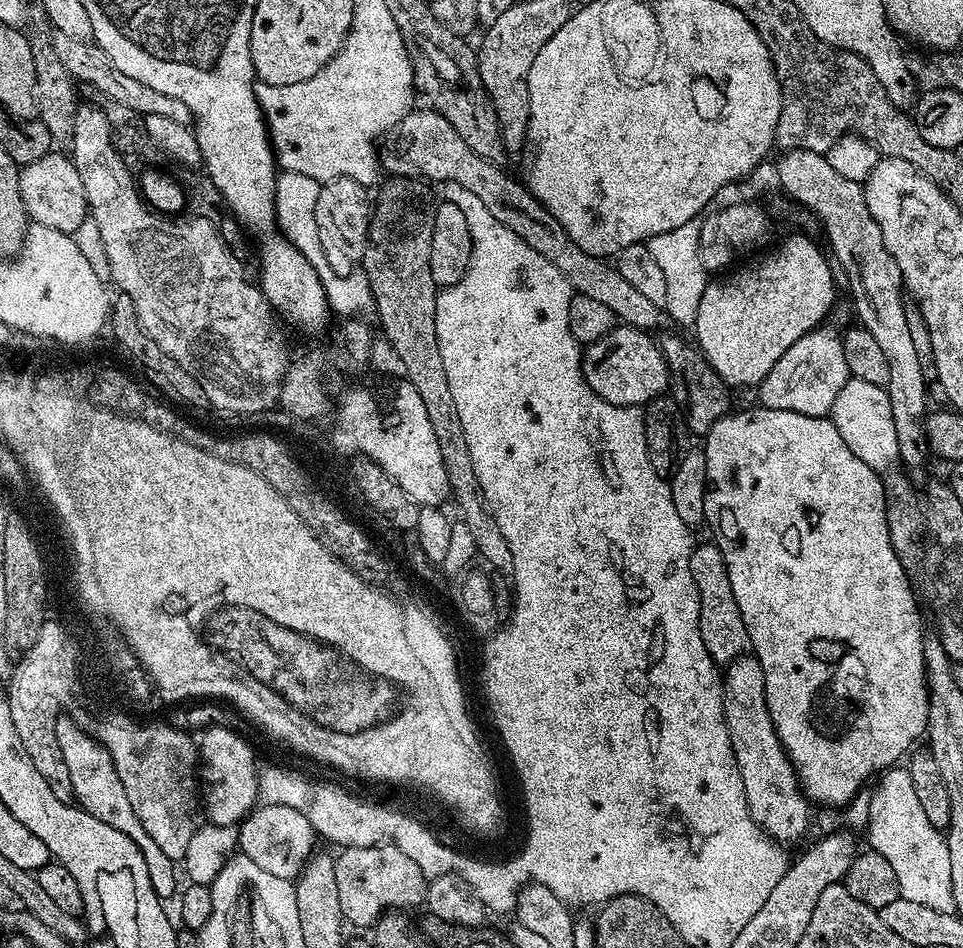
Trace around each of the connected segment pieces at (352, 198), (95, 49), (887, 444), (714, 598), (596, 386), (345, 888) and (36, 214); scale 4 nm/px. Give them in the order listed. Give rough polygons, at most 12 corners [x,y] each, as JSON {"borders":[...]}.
{"borders":[[[354,178],[327,181],[314,215],[330,266],[363,261],[370,196]],[[56,32],[73,81],[143,117],[193,123],[190,106],[122,74],[95,42]],[[848,379],[830,419],[875,472],[899,461],[887,387]],[[715,542],[697,543],[690,574],[702,642],[717,666],[749,651],[746,622]],[[617,326],[583,349],[598,398],[623,408],[669,391],[659,343]],[[385,842],[335,857],[338,906],[368,930],[425,903],[418,862]],[[71,155],[20,168],[29,221],[73,234],[90,216]]]}

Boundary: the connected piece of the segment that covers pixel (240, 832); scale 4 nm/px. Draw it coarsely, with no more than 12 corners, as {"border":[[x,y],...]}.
{"border":[[262,804],[237,847],[266,874],[293,881],[317,835],[290,806]]}

